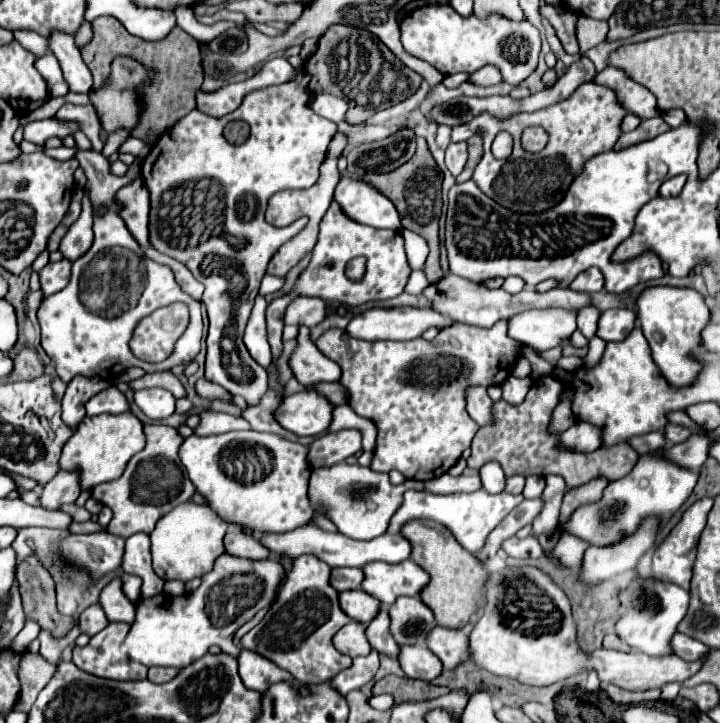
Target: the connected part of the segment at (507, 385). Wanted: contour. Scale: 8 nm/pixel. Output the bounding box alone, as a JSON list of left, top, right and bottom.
[502,375,532,405]

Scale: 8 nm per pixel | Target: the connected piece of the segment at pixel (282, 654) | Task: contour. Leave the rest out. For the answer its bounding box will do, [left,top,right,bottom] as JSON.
[242,555,352,683]

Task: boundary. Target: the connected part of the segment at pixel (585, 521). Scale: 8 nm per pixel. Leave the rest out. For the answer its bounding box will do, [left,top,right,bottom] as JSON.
[562,451,698,547]

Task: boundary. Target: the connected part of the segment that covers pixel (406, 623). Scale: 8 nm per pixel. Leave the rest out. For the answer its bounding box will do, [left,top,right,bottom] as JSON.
[390,597,434,645]

